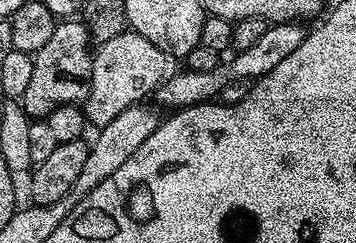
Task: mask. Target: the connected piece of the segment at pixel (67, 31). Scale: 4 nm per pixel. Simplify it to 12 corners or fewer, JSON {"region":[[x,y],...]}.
{"region":[[65,18],[33,56],[19,103],[31,118],[84,105],[94,49]]}

